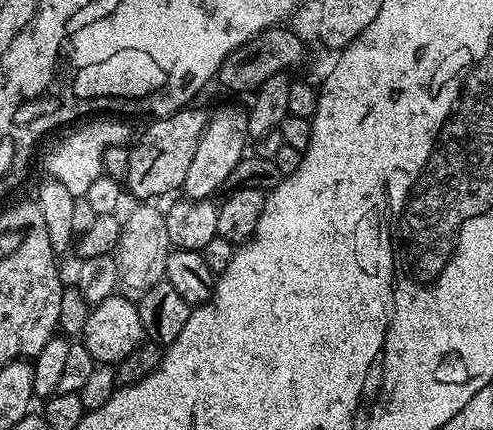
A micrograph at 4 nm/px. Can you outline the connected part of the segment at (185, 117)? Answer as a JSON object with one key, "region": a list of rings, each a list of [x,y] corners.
{"region":[[[183,107],[176,113],[154,119],[153,124],[142,137],[138,137],[136,144],[130,149],[128,171],[123,182],[126,191],[130,191],[136,201],[155,200],[157,196],[163,196],[173,190],[178,191],[182,187],[200,136],[209,121],[206,112],[204,114],[197,107]]]}

